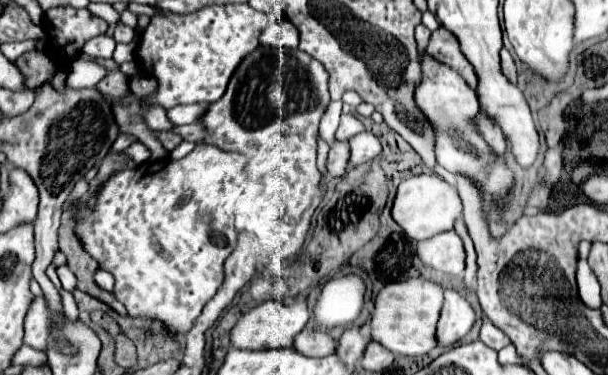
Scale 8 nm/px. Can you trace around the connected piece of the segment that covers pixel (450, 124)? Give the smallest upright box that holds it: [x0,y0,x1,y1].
[414,24,516,210]

